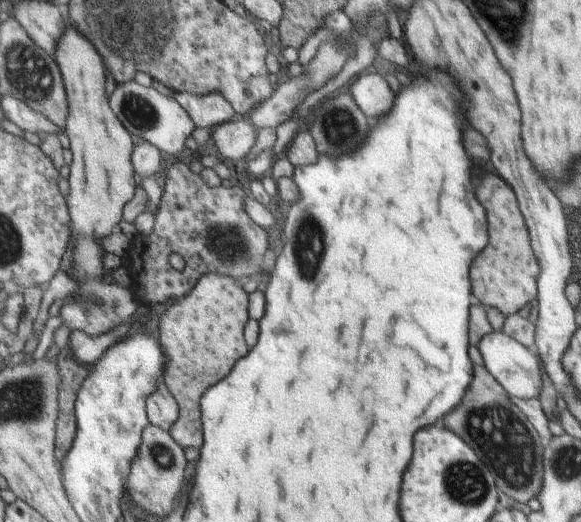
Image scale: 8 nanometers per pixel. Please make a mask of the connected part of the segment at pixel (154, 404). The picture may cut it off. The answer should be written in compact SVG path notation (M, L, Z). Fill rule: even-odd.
M161 379L156 391L146 399L146 407L148 424L159 427L162 431L168 432L179 418L179 405Z

